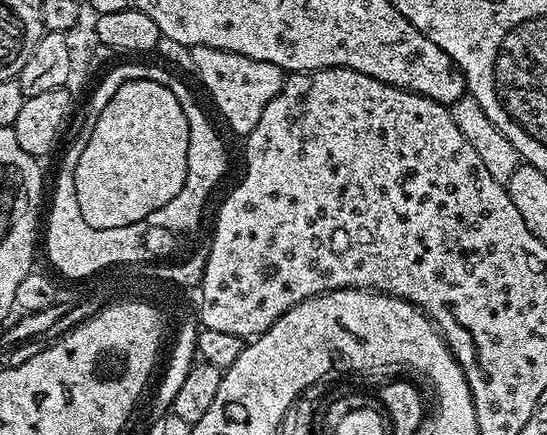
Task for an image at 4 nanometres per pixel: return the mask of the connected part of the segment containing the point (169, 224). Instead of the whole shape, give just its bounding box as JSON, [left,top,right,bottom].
[159,69,229,231]

